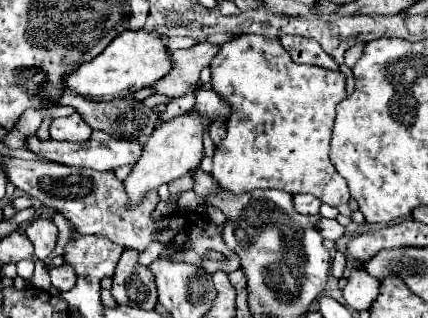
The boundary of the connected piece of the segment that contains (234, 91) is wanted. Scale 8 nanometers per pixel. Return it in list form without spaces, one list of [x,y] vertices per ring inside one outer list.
[[[240,35],[220,47],[220,53],[212,59],[210,63],[212,71],[212,89],[230,105],[230,115],[226,119],[226,137],[216,145],[214,151],[214,171],[212,177],[216,177],[218,185],[232,191],[232,193],[248,193],[252,189],[282,189],[290,195],[296,193],[310,193],[318,197],[322,203],[328,203],[332,207],[338,207],[340,203],[348,203],[350,193],[346,181],[336,173],[336,167],[330,163],[330,135],[332,135],[332,125],[334,125],[334,107],[346,97],[346,75],[342,71],[332,71],[332,69],[320,69],[314,65],[298,65],[292,61],[292,57],[284,51],[280,45],[280,39],[276,37],[264,37],[264,35]]]

